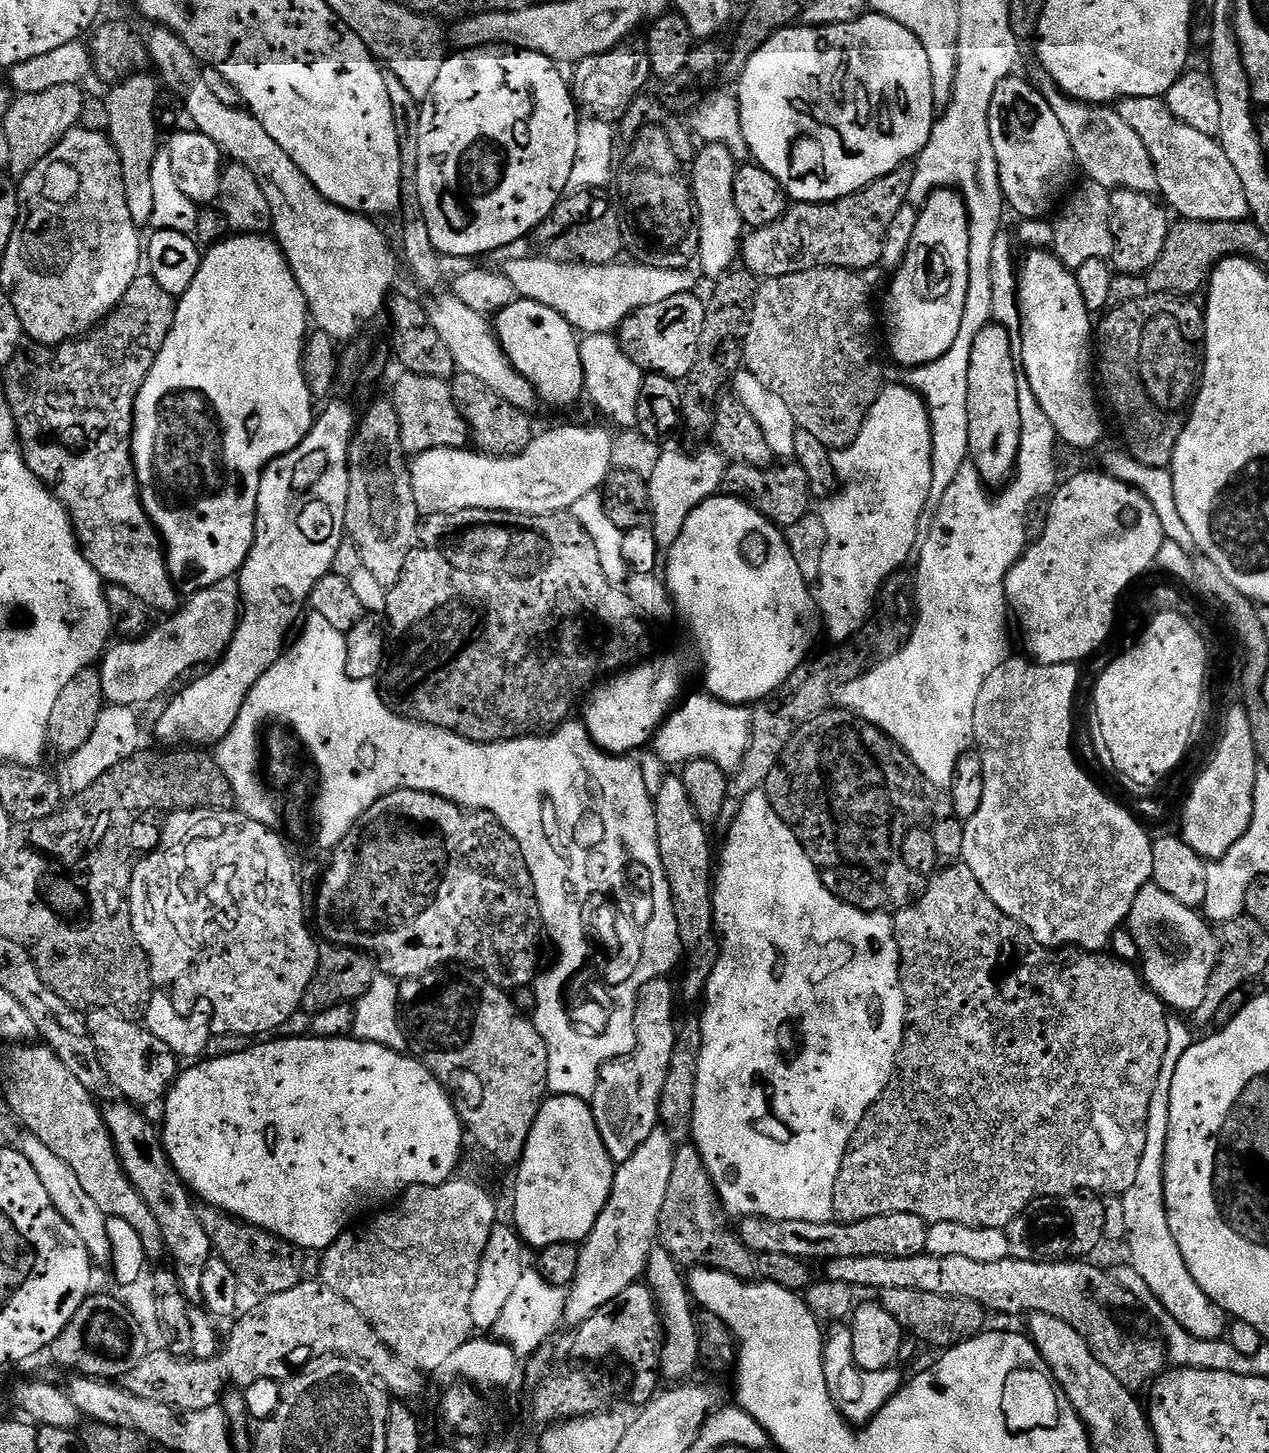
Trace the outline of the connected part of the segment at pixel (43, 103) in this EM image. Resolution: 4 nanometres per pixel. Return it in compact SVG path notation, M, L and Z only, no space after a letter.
M77 84L54 86L42 94L19 95L2 118L14 158L26 156L27 167L37 165L70 129L79 125L84 112L83 89Z

